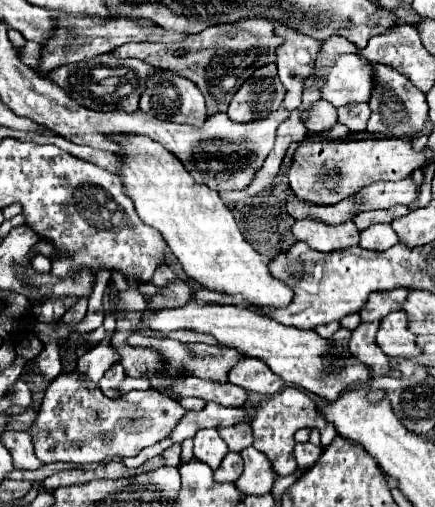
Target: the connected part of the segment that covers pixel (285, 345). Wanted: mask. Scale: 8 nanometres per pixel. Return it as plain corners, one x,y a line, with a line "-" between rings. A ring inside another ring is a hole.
192,300
178,308
162,308
154,312
144,310
140,316
140,322
144,328
150,328
152,332
162,334
162,336
168,336
170,332
178,332
178,330
208,334
224,348
234,348
244,356
264,360
270,366
270,370
282,376
286,382
298,384
300,388
320,394
326,400
330,398
334,400
344,388
352,384
362,384
366,382
366,378
370,378
370,368
358,362
354,356
344,358
344,368
340,370
340,374
322,376
320,374
322,354
326,354
326,348
330,348
330,340
318,336
314,330
300,330
294,326
284,326
250,308
238,308
238,306
228,306
228,304
198,304
196,300

